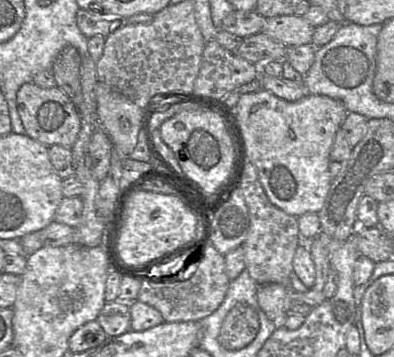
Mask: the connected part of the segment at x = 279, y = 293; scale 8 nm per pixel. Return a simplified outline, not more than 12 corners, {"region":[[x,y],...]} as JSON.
{"region":[[277,283],[257,284],[258,304],[275,328],[290,305],[315,307],[326,299],[312,288],[298,292]]}

